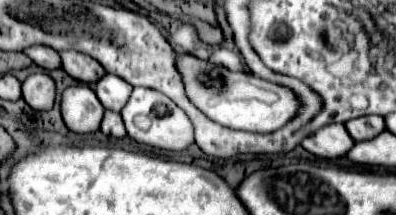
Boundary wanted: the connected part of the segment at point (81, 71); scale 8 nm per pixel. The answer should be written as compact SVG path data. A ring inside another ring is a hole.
M62 51L60 59L62 59L62 69L70 77L74 77L74 79L78 79L82 83L88 83L88 85L96 83L104 75L104 67L96 59L84 55L84 53Z

